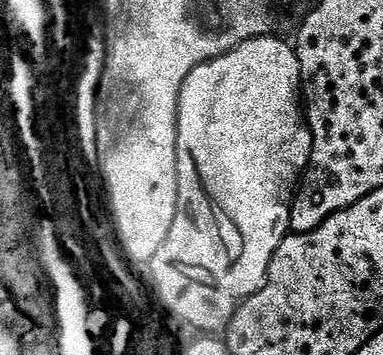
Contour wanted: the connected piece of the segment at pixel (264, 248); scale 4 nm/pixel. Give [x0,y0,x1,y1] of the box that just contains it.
[147,34,313,333]

